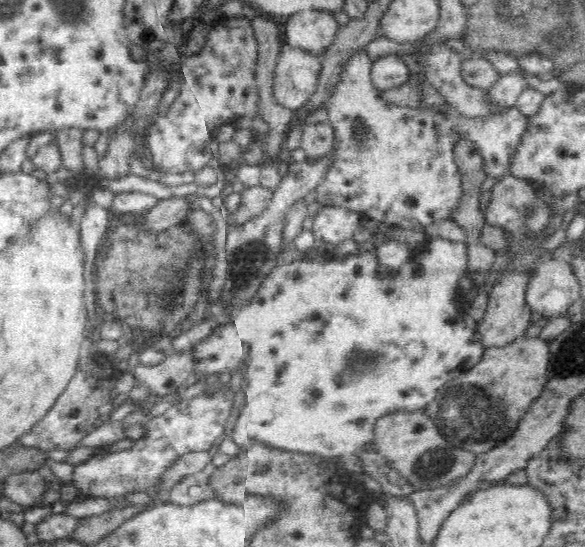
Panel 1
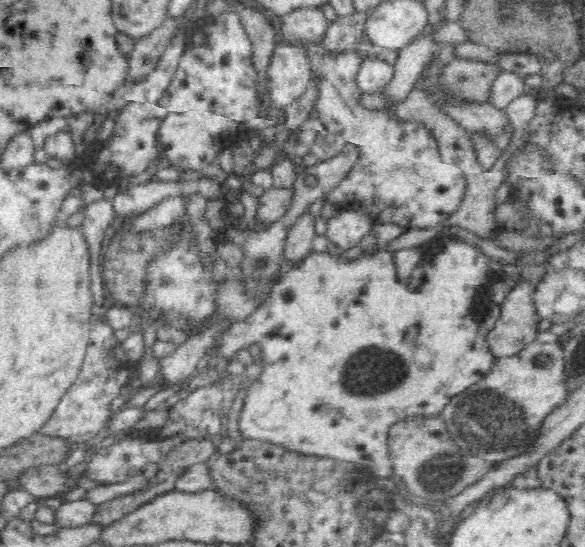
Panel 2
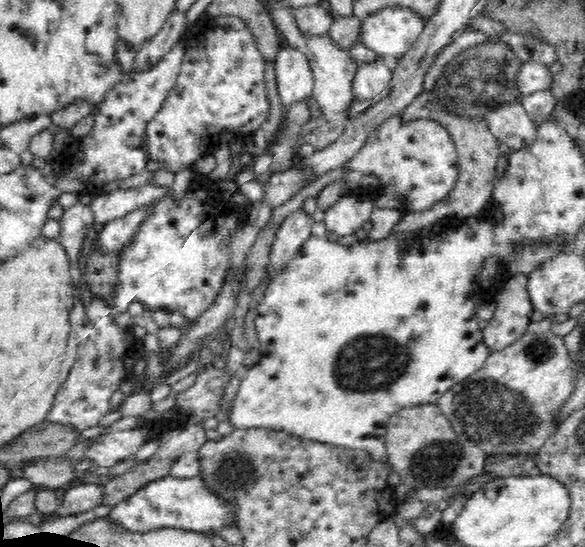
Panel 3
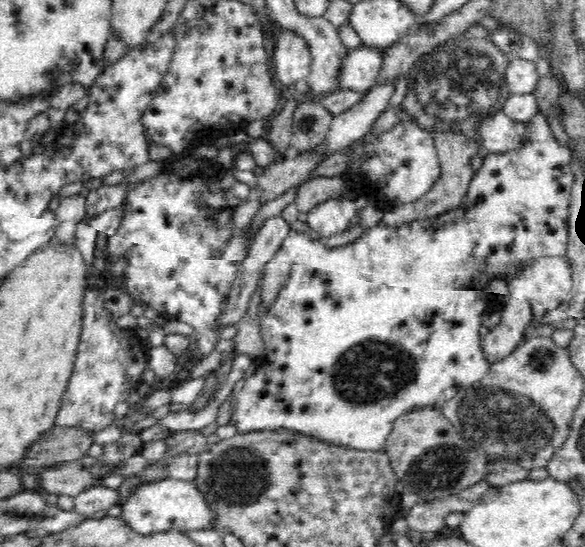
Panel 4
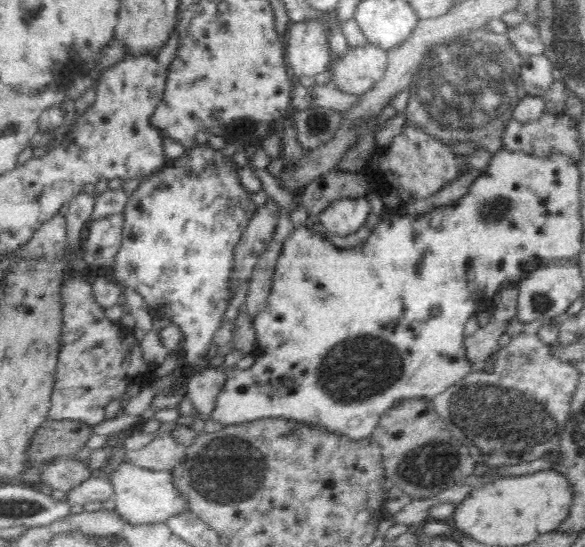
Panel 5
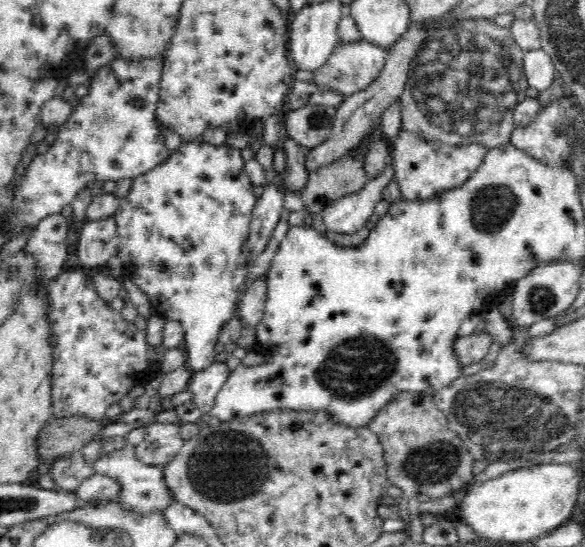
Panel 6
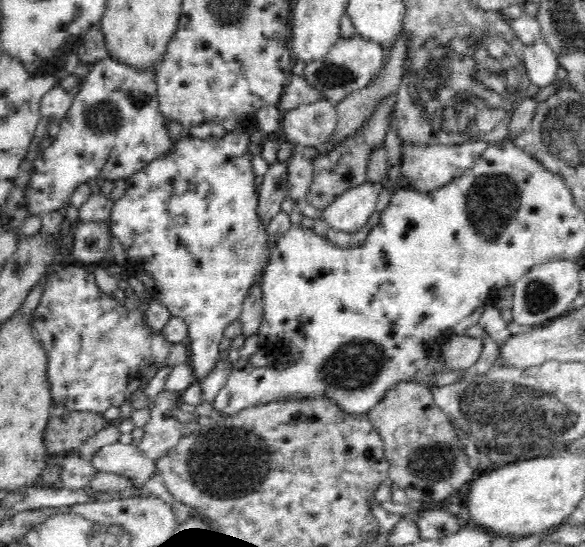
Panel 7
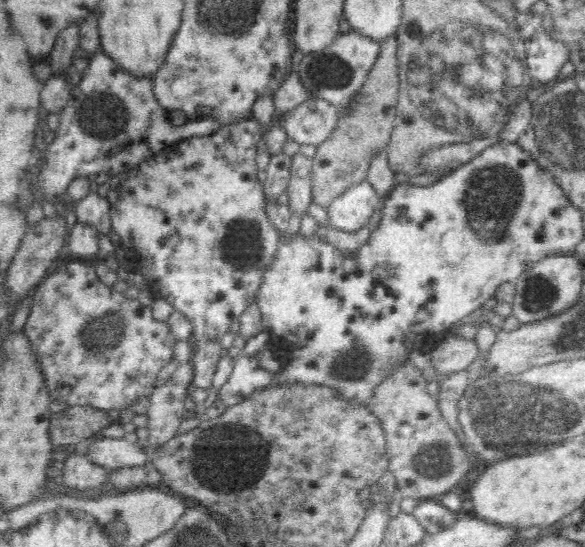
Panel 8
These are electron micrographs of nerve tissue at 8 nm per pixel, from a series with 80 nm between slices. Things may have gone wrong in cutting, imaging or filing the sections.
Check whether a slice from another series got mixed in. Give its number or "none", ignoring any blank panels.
none

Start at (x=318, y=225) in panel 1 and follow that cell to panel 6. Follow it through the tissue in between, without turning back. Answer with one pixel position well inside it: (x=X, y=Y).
(x=347, y=216)

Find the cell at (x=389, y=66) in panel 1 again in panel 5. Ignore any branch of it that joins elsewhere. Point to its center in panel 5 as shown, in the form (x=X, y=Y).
(x=363, y=68)

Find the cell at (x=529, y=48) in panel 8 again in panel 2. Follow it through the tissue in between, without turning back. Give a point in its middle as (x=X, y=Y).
(x=508, y=86)

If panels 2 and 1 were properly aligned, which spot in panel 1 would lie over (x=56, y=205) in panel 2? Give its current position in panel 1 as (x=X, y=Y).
(x=47, y=212)

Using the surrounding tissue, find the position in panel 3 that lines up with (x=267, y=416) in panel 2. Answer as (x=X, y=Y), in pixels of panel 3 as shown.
(x=264, y=409)

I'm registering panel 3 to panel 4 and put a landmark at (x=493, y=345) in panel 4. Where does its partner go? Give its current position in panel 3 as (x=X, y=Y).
(x=489, y=337)

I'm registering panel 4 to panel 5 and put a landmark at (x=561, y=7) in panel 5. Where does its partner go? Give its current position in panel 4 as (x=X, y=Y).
(x=550, y=5)

